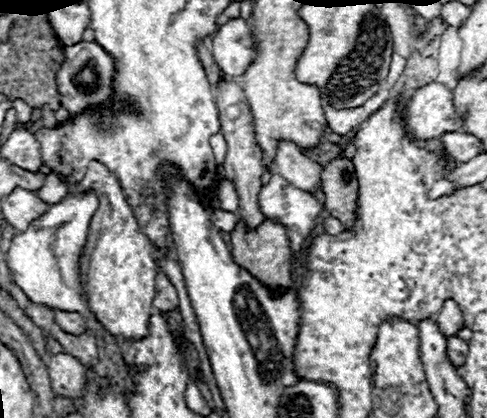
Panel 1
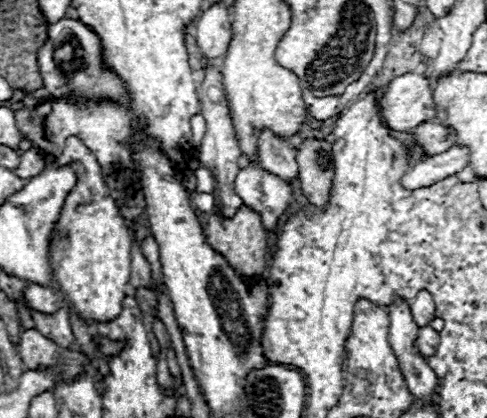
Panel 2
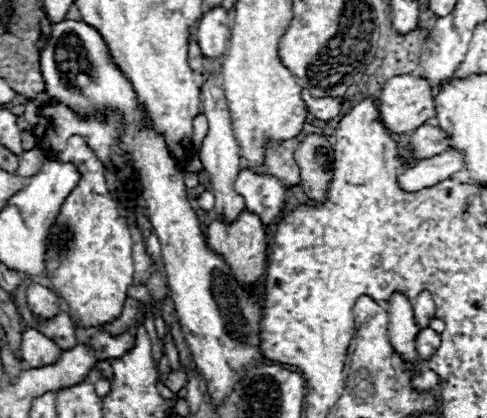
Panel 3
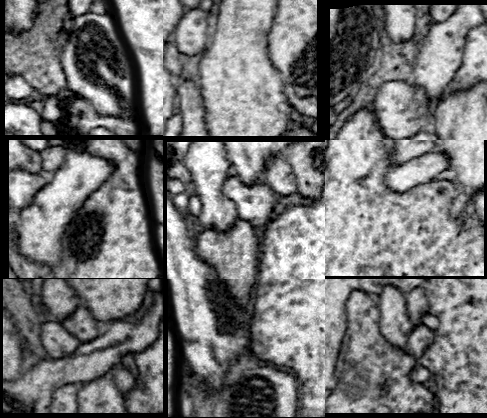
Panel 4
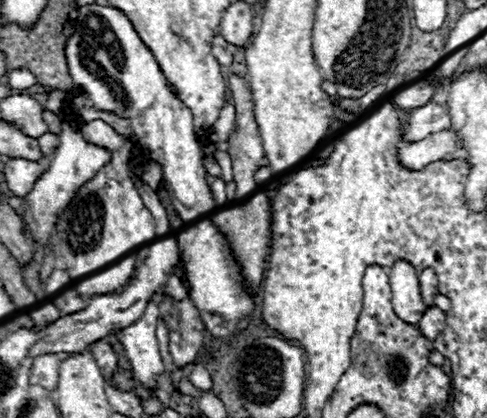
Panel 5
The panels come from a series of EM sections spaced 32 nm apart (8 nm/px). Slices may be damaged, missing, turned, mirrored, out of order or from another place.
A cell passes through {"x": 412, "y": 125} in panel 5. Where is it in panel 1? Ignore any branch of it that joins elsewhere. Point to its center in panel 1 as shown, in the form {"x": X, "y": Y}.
{"x": 461, "y": 147}

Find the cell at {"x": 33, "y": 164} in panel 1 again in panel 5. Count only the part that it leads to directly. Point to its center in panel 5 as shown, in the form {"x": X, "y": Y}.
{"x": 27, "y": 111}

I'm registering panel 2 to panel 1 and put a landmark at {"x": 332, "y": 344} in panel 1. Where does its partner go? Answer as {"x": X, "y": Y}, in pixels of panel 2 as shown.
{"x": 303, "y": 329}

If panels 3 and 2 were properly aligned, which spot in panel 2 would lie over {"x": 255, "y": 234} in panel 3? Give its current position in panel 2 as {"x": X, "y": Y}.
{"x": 255, "y": 234}

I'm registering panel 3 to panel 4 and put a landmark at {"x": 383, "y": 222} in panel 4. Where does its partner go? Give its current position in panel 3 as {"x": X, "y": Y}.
{"x": 393, "y": 224}

